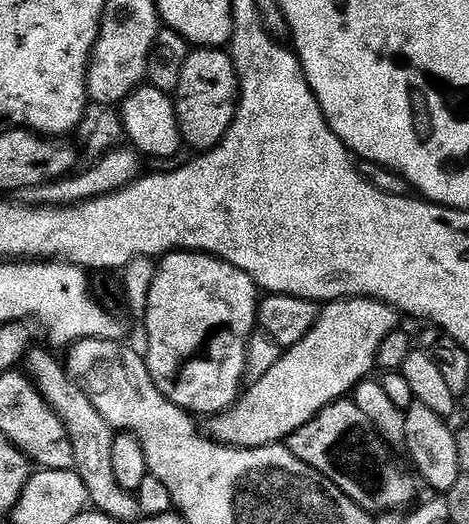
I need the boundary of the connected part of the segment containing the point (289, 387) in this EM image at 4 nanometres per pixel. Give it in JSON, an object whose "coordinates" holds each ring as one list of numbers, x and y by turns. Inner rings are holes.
{"coordinates":[[367,296,337,298,329,301,323,307,314,329,306,336,302,336,298,344,287,347,281,353,278,362,274,364,274,368,266,372,257,382,251,383,229,410,211,419,211,435,227,445,270,446,291,438,295,430,314,420,314,416,318,416,322,408,347,399,356,386,372,374,371,370,377,369,376,357,384,347,389,332,397,329,396,317,398,311,395,306]]}

